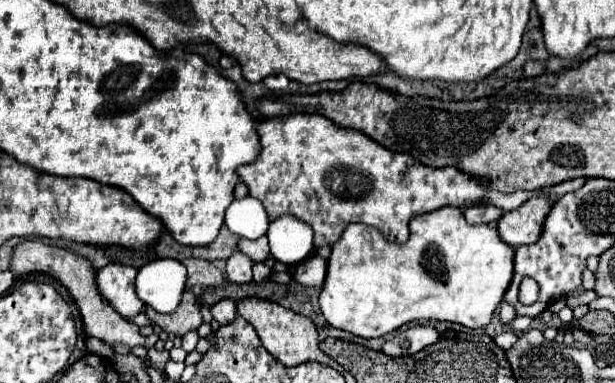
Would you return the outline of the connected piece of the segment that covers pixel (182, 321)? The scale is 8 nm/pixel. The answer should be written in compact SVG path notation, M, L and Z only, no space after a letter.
M191 291L183 293L183 299L173 313L163 315L163 313L157 313L155 309L151 309L149 305L145 305L145 315L151 319L151 323L159 325L165 333L177 335L177 337L183 337L187 331L197 329L203 323L197 299Z

